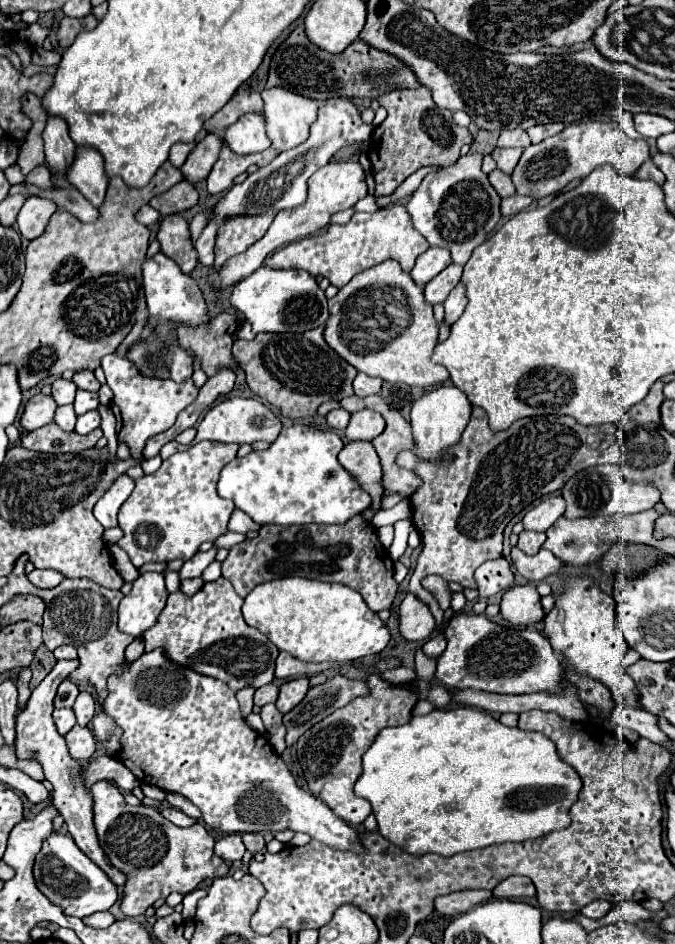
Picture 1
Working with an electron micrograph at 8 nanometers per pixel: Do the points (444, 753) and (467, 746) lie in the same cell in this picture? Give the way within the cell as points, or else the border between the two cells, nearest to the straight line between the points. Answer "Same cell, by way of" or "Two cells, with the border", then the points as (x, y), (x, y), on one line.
Same cell, by way of (457, 752)

